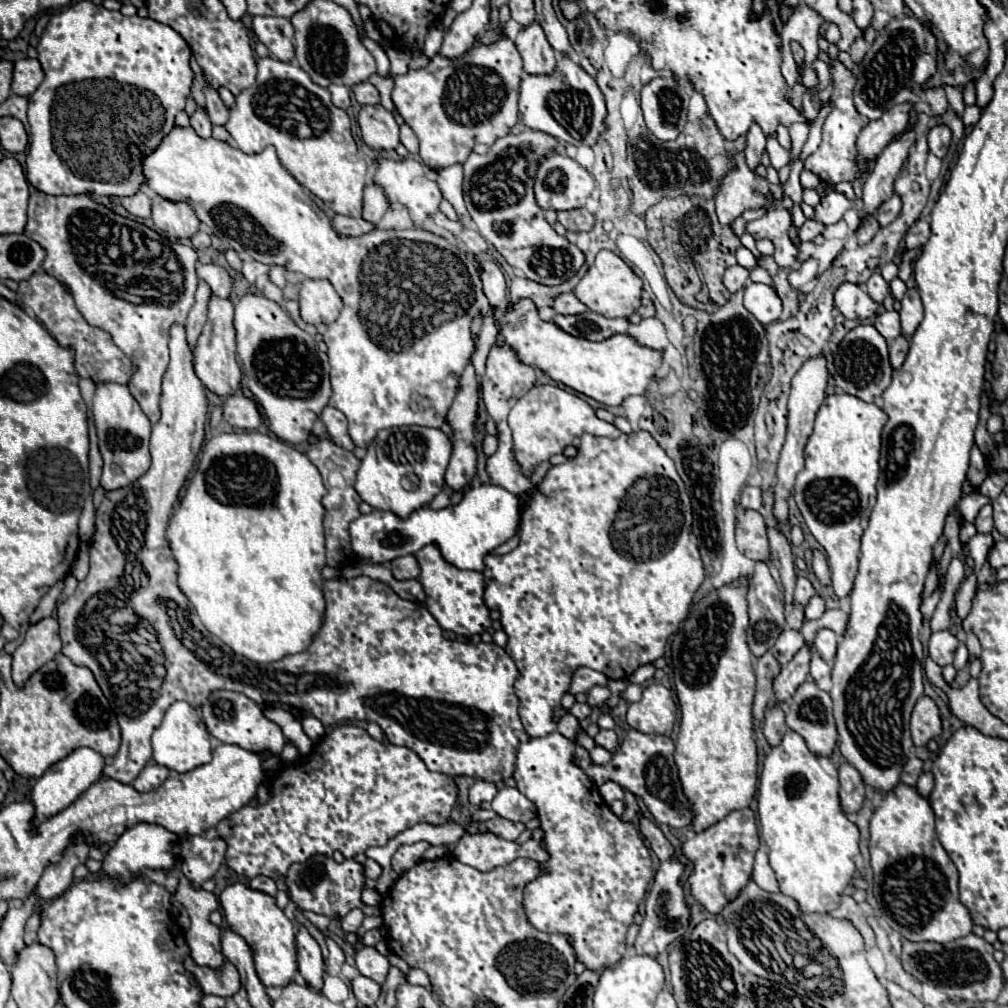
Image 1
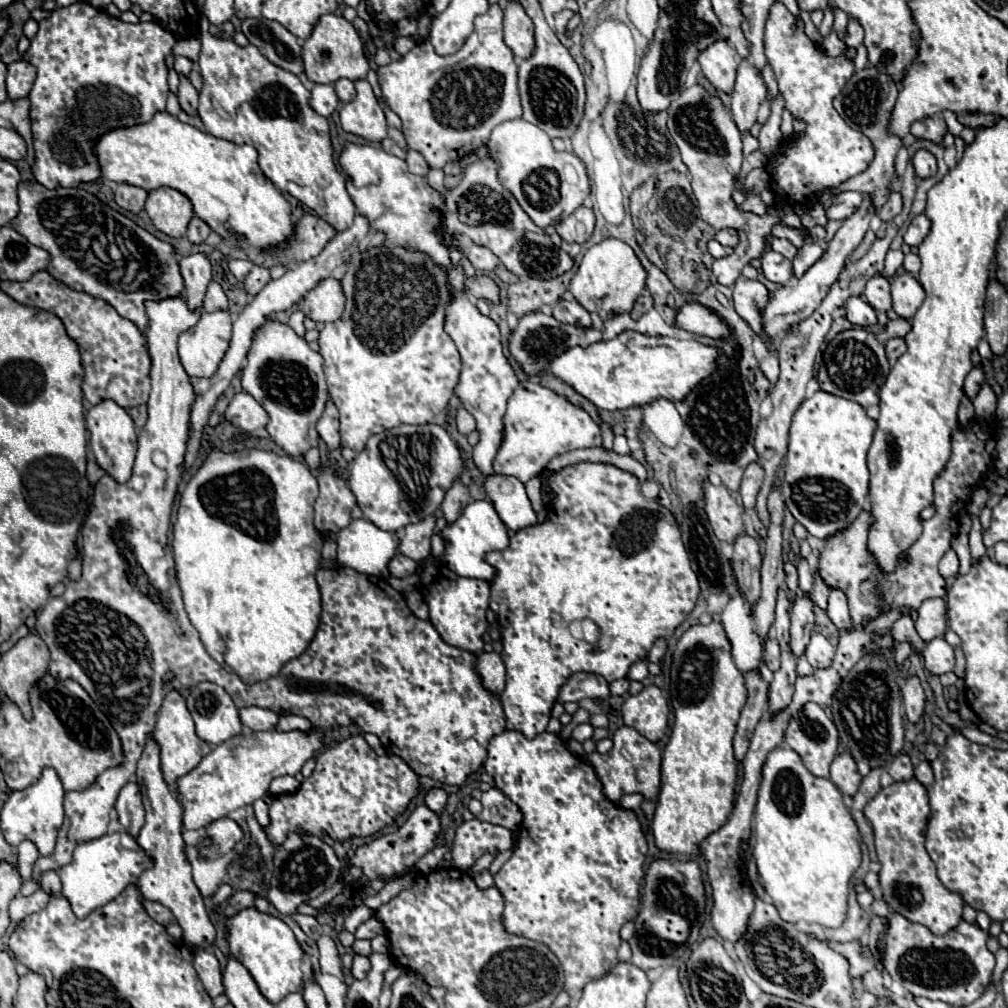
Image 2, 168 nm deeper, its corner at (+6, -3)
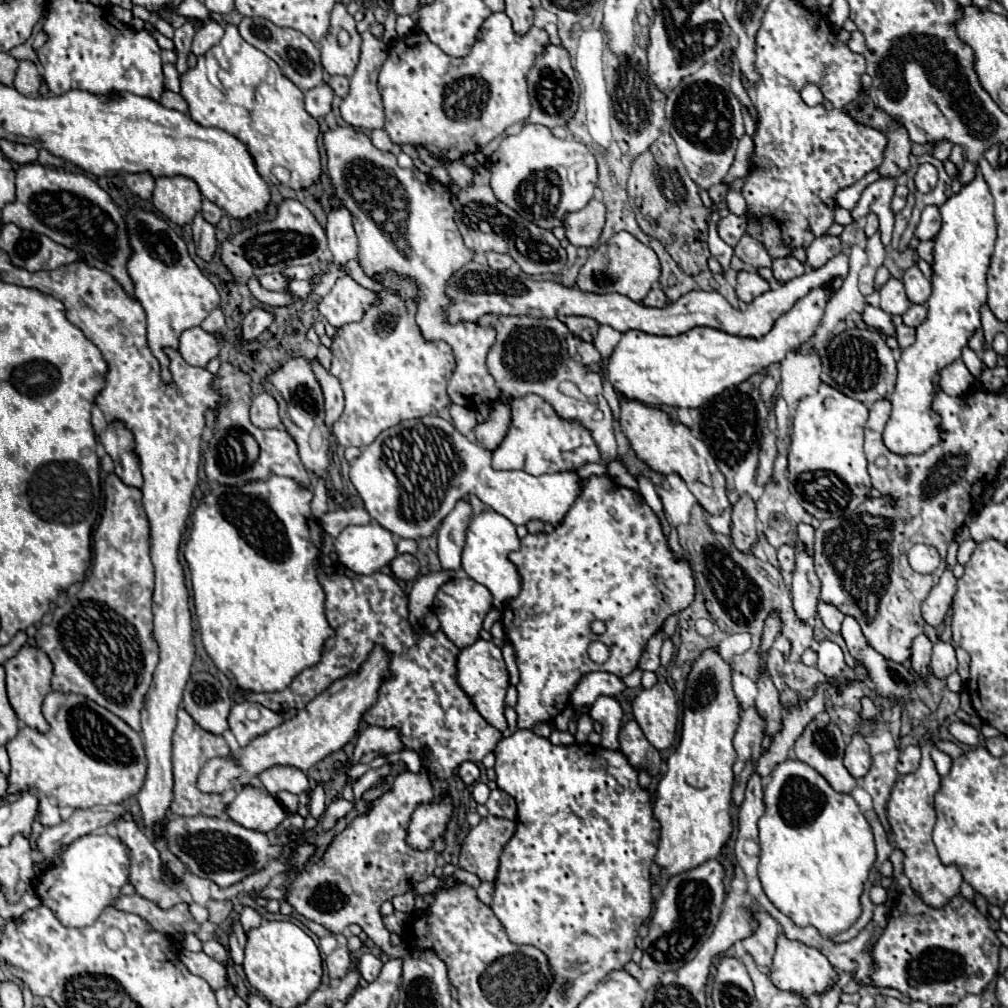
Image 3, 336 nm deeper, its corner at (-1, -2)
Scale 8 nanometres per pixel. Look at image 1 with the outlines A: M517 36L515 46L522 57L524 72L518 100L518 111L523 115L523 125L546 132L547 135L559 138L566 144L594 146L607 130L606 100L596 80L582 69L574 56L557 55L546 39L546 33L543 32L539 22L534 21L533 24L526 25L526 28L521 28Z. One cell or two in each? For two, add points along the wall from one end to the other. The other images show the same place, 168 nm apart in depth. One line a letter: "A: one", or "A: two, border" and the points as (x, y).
A: two, border (557, 55), (554, 70), (550, 75), (524, 74)

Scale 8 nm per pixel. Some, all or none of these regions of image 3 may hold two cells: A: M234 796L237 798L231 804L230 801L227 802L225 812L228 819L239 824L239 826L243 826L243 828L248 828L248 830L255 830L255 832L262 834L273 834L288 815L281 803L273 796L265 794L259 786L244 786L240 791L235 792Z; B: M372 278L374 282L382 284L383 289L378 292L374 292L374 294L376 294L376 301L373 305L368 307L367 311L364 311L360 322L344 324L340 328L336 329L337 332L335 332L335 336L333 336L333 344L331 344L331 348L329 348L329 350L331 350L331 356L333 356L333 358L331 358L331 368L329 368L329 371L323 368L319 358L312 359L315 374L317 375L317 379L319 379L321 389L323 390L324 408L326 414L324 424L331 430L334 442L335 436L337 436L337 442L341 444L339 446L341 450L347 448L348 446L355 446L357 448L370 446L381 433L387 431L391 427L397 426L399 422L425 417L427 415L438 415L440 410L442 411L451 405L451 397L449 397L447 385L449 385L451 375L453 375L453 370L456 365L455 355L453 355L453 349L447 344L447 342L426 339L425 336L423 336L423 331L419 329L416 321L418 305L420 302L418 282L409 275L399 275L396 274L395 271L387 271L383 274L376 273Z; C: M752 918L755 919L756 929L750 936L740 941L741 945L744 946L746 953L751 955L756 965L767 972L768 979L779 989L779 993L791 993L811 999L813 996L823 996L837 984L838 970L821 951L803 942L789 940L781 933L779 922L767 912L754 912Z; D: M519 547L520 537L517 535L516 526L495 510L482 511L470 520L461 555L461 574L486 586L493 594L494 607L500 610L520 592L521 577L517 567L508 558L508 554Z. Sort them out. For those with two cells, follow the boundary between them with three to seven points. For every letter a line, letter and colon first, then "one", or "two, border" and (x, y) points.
A: one
B: two, border (328, 372), (340, 383), (343, 392), (343, 409), (331, 429)
C: two, border (780, 932), (775, 938), (774, 953), (766, 970)
D: one

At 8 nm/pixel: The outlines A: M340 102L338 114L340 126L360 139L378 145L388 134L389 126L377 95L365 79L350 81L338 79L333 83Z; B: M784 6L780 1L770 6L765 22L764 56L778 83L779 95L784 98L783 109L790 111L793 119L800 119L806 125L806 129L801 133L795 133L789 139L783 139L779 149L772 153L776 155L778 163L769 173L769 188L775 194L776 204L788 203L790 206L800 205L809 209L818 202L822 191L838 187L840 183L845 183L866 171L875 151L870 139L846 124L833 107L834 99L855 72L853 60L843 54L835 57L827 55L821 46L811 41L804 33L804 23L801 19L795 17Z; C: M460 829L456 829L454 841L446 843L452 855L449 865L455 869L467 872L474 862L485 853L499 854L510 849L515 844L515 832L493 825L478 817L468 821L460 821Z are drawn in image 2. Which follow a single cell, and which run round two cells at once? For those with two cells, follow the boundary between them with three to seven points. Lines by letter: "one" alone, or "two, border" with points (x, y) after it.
A: two, border (353, 82), (355, 95), (340, 105)
B: one
C: one

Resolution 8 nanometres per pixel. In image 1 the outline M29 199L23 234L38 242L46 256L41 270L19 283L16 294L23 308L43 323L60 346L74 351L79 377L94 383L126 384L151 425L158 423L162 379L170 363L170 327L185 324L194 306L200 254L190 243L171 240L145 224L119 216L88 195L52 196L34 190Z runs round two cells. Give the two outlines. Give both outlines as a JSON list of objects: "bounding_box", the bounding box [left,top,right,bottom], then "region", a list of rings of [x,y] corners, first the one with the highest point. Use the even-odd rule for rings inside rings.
[{"bounding_box":[23,190,201,425],"region":[[[34,190],[29,199],[23,234],[44,248],[46,256],[41,270],[66,286],[88,324],[108,332],[114,344],[134,364],[128,389],[151,425],[158,423],[161,417],[162,379],[170,363],[170,327],[185,324],[194,306],[200,281],[196,270],[197,263],[201,261],[198,258],[200,254],[190,243],[171,240],[145,224],[119,216],[88,195],[52,196]]]},{"bounding_box":[16,270,135,384],"region":[[[39,270],[34,272],[33,276],[20,282],[19,285],[16,294],[23,308],[26,308],[39,322],[43,323],[43,327],[47,328],[60,346],[71,348],[74,351],[74,367],[79,377],[88,378],[94,383],[128,384],[135,370],[134,364],[114,344],[108,332],[88,324],[88,321],[76,308],[74,298],[64,284],[43,270]]]}]

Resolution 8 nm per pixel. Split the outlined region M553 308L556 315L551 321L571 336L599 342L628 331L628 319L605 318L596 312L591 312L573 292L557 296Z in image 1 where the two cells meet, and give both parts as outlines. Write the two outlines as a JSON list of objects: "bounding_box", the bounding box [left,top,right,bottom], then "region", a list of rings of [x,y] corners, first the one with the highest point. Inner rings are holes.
[{"bounding_box":[553,292,589,315],"region":[[[573,292],[557,296],[554,300],[553,308],[556,315],[575,315],[589,311],[589,308],[582,304],[582,301],[578,300]]]},{"bounding_box":[551,311,629,342],"region":[[[591,311],[575,315],[555,315],[551,321],[562,328],[563,332],[593,342],[608,340],[616,334],[625,334],[629,327],[629,321],[624,317],[605,318]]]}]

